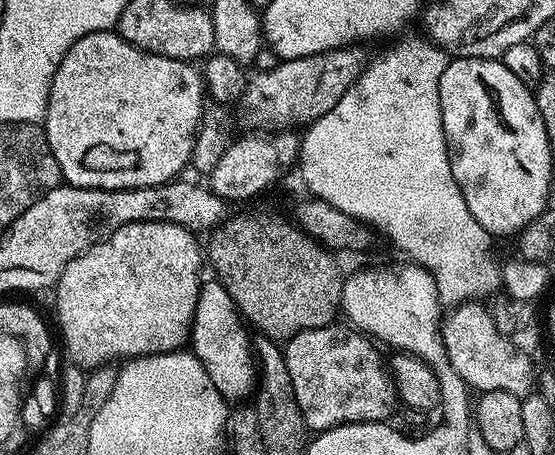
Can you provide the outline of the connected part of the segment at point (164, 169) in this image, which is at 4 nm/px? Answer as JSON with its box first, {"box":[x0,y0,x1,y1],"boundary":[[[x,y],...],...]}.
{"box":[42,31,206,188],"boundary":[[[115,31],[95,32],[86,34],[74,46],[59,57],[60,65],[56,73],[51,73],[50,83],[46,88],[46,115],[42,121],[42,127],[48,134],[50,150],[54,150],[54,158],[58,158],[61,177],[73,188],[145,188],[146,186],[158,186],[167,184],[169,180],[175,180],[181,175],[185,167],[189,167],[192,158],[192,147],[196,141],[196,133],[201,124],[201,116],[205,113],[206,93],[204,82],[199,71],[196,72],[187,60],[175,60],[165,56],[155,56],[149,52],[143,52],[130,42],[123,40]]]}

